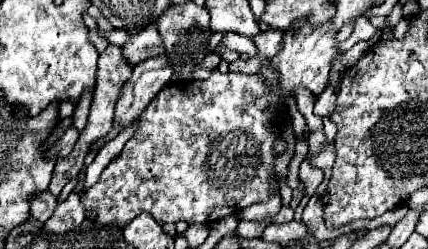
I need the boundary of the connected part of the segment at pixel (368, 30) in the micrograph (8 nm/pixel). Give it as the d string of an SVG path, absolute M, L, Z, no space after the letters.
M365 17L358 18L354 28L355 29L352 32L350 38L348 38L346 42L342 42L342 44L340 44L342 52L346 52L346 50L354 46L356 42L360 42L360 40L370 40L375 34L382 32L381 29L372 26L369 20Z

